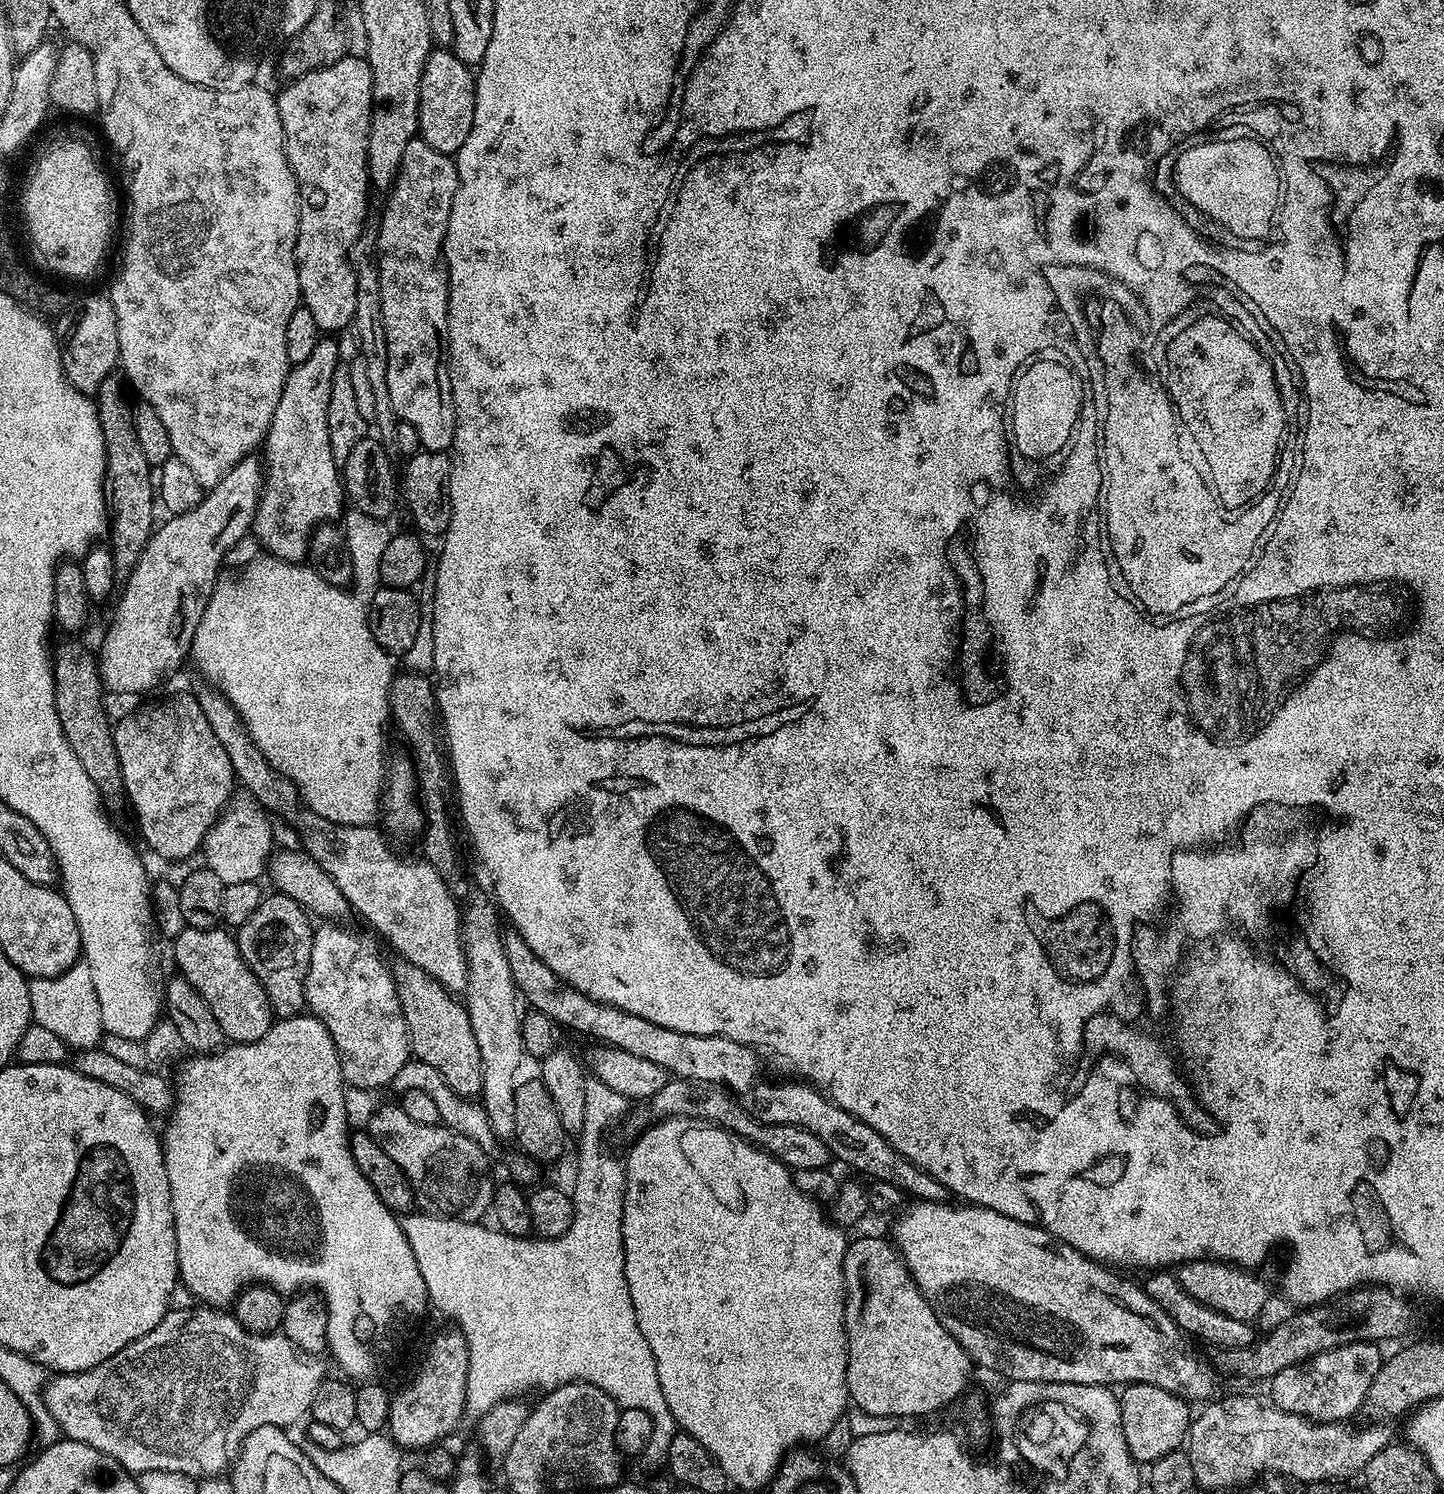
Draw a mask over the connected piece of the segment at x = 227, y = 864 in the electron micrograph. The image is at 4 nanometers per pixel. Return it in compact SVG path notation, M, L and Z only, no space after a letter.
M237 791L204 839L202 856L206 858L205 867L214 871L224 885L259 881L273 851L271 822L271 815L252 794Z

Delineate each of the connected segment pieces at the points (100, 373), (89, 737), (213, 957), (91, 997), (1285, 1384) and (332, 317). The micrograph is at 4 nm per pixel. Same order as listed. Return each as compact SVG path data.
M107 295L88 296L77 302L68 324L68 341L63 341L60 350L60 361L68 381L85 394L95 394L103 380L117 371L120 363L118 322Z
M68 638L65 644L55 645L54 659L52 662L52 673L56 683L56 709L58 710L58 722L62 722L62 734L66 734L66 742L70 742L70 750L74 750L78 762L82 762L82 770L90 774L90 782L100 792L101 801L105 809L125 807L126 796L124 793L124 779L118 762L118 754L114 746L112 730L113 721L108 721L108 712L104 709L104 696L106 689L104 681L100 679L100 665L95 651L92 652L84 644L79 644L78 639Z
M184 927L175 936L172 956L176 959L179 975L190 986L202 994L206 1006L214 1010L218 1026L222 1026L225 1037L238 1044L249 1044L261 1040L274 1023L274 1013L262 982L250 970L242 958L235 935L223 927L190 928Z
M77 962L70 970L57 976L37 976L29 979L28 993L32 1018L38 1026L46 1026L53 1034L58 1034L69 1049L83 1050L95 1048L105 1035L102 1026L102 1010L98 1006L98 990L94 990L94 978L90 966Z
M1357 1342L1320 1352L1301 1364L1286 1366L1286 1370L1272 1376L1271 1403L1290 1414L1298 1414L1322 1424L1347 1421L1347 1416L1363 1409L1370 1382L1374 1382L1374 1374L1378 1374L1380 1369L1382 1355L1376 1348L1379 1347L1372 1342Z
M346 55L338 62L334 62L334 66L326 66L308 72L305 76L300 76L296 80L287 81L283 86L285 88L278 92L276 96L276 105L278 106L278 114L282 118L284 149L300 187L300 225L296 235L296 269L300 279L300 299L303 307L310 310L314 322L318 322L321 333L336 334L332 332L340 332L346 326L348 328L355 318L355 274L348 261L348 252L351 251L355 240L358 239L365 228L366 219L364 219L364 215L368 212L368 192L370 193L368 182L368 135L370 134L370 122L372 121L372 71L365 57Z

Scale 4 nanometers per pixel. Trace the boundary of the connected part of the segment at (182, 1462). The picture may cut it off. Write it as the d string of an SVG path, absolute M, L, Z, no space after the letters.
M196 1306L200 1308L180 1308L168 1311L142 1338L130 1342L118 1354L106 1358L98 1366L94 1366L85 1372L66 1372L56 1374L45 1383L44 1405L46 1410L54 1418L54 1422L59 1426L61 1433L67 1439L77 1440L86 1446L94 1446L102 1454L106 1454L115 1464L133 1474L146 1471L174 1471L179 1474L186 1474L195 1478L223 1477L236 1462L236 1457L240 1454L240 1447L244 1440L260 1428L282 1428L287 1429L288 1424L296 1424L303 1416L307 1417L312 1411L314 1394L318 1394L318 1386L326 1379L323 1359L306 1356L303 1352L297 1352L296 1348L283 1334L269 1334L259 1336L253 1332L248 1332L237 1322L235 1315L226 1313L216 1306Z

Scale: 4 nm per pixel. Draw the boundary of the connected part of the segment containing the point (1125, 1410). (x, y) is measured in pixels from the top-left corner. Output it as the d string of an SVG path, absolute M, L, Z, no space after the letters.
M1153 1384L1127 1385L1119 1393L1118 1399L1122 1414L1122 1434L1126 1434L1126 1446L1132 1457L1141 1465L1149 1466L1164 1455L1177 1451L1185 1443L1190 1427L1189 1401Z

